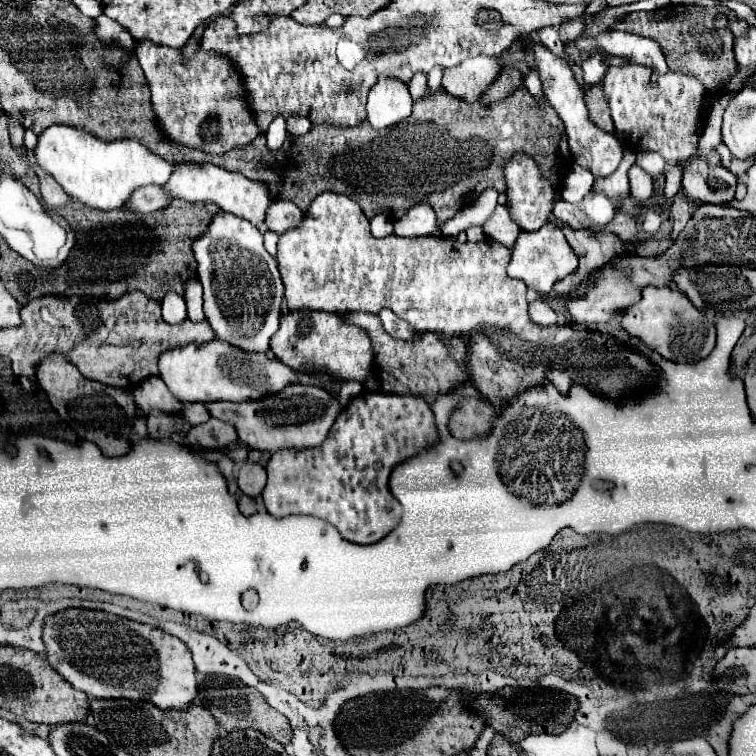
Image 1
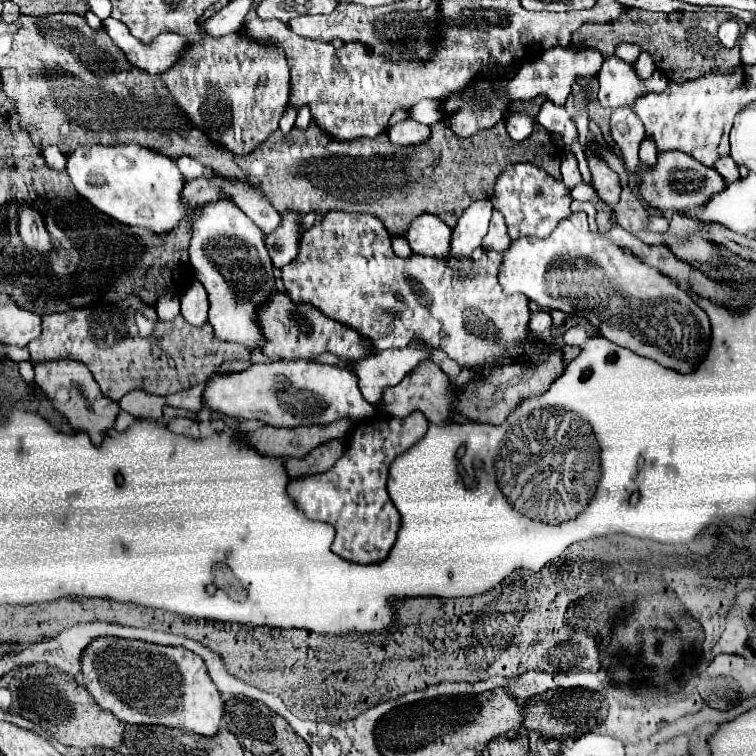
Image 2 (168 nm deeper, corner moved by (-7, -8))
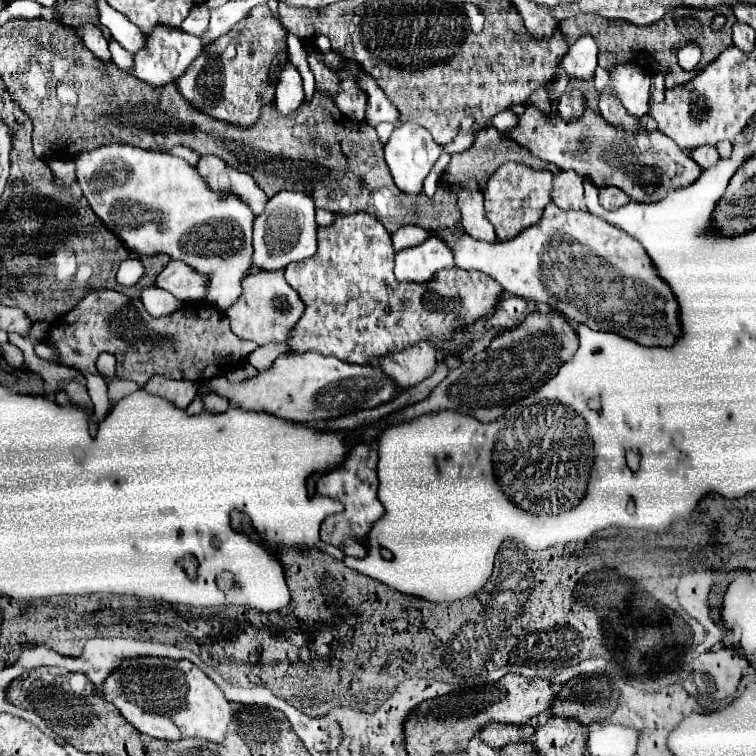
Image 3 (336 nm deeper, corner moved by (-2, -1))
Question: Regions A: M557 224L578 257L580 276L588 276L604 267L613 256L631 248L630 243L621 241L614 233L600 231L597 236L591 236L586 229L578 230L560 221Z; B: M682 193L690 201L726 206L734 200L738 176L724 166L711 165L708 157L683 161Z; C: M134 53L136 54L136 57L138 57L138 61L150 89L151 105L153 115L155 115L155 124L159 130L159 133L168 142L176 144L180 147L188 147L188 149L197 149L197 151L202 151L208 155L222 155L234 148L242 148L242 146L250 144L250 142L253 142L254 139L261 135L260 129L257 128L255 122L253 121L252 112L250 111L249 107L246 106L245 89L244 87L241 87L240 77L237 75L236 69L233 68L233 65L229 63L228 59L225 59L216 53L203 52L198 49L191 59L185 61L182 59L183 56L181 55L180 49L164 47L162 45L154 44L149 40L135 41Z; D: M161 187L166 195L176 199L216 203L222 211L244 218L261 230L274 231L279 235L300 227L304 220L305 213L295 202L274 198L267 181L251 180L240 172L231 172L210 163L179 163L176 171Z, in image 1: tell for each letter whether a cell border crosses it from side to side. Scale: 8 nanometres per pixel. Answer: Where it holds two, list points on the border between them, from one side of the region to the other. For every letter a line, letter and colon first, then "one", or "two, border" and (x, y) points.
A: one
B: one
C: one
D: two, border (275, 198), (266, 210), (264, 221), (266, 229)

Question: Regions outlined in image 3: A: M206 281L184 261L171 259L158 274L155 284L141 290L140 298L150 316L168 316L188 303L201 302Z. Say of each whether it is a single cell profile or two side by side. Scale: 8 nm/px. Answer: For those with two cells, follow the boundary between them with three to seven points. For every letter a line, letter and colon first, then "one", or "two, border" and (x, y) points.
A: two, border (155, 284), (171, 292), (186, 304)

